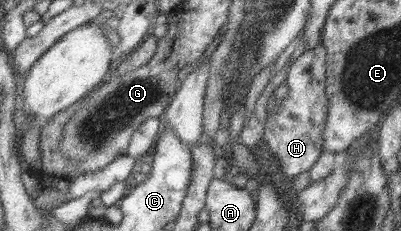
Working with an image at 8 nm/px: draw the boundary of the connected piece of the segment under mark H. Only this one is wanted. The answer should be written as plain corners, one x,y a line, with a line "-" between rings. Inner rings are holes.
320,44
305,50
295,58
287,70
286,97
274,107
272,113
267,113
260,141
264,142
272,156
278,160
280,170
287,178
292,179
299,173
307,172
322,153
322,129
328,107
324,73
326,73
326,48

